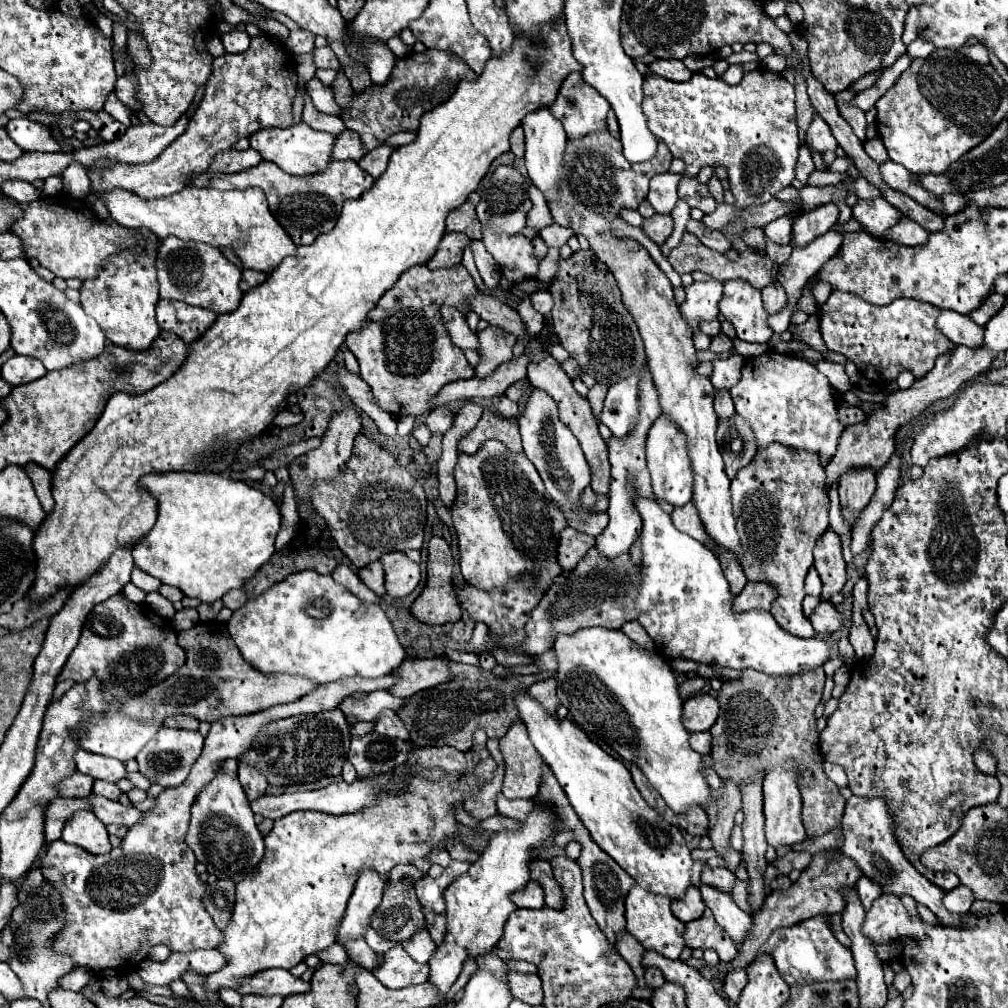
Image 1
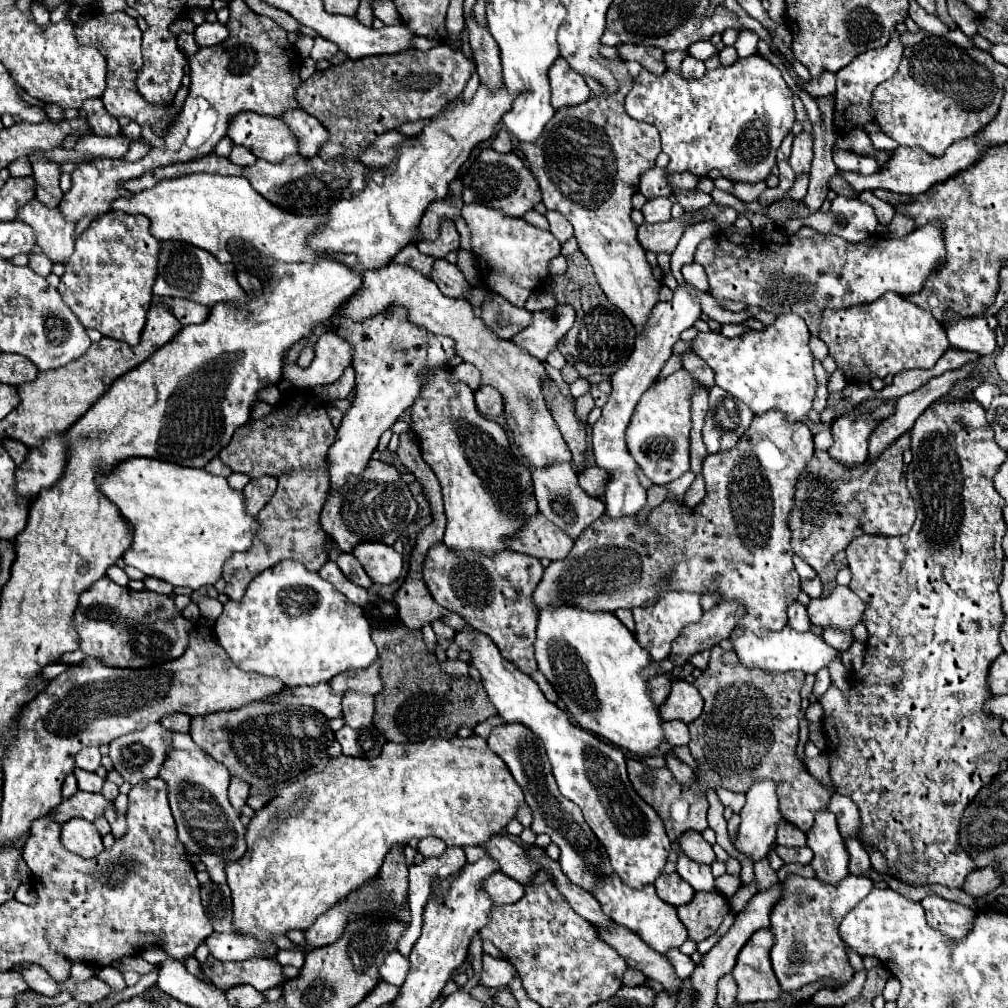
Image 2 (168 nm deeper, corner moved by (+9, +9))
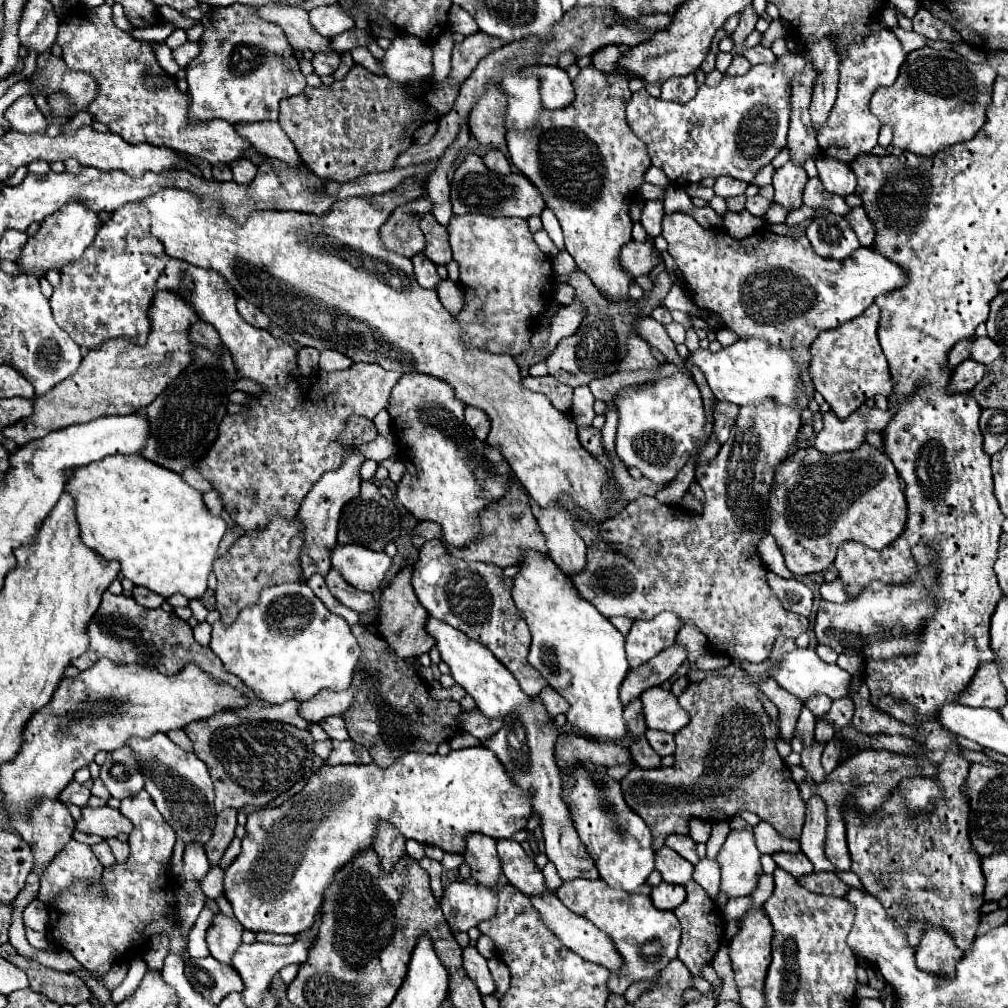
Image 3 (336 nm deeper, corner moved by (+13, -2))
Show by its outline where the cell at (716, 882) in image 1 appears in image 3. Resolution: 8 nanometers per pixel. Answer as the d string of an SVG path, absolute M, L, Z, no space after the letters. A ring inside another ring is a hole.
M680 834L668 836L666 846L672 848L674 852L678 852L682 858L686 858L692 864L698 864L698 860L700 860L696 854L696 842L690 840L690 836L680 836Z

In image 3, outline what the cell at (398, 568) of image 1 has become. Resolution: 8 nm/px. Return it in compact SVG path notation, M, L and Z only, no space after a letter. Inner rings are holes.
M358 544L336 546L332 552L332 568L336 568L344 580L364 592L376 592L390 568L392 560L386 552L374 552Z

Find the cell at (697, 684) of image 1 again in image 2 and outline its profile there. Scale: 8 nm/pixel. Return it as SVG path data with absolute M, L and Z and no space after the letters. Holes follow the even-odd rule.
M658 675L650 679L650 695L654 697L654 703L660 707L670 693L670 677L668 675Z

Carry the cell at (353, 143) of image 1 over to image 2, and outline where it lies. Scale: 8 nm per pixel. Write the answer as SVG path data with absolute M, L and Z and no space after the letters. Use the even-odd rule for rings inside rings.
M290 109L280 119L298 137L298 153L302 157L314 157L320 145L328 139L328 133L322 127L322 123L316 117L304 113L302 109L294 109L294 111Z

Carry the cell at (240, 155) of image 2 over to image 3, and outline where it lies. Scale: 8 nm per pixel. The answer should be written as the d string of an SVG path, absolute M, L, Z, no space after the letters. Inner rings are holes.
M246 158L234 160L230 164L230 168L232 168L232 174L234 174L234 182L238 182L238 184L250 184L256 176L256 164L252 164Z

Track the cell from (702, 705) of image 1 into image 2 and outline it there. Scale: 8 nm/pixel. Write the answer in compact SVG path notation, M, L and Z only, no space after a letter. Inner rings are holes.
M676 679L674 685L670 685L670 697L666 697L666 703L658 707L664 721L678 719L684 723L692 723L702 713L702 697L698 695L696 687Z

